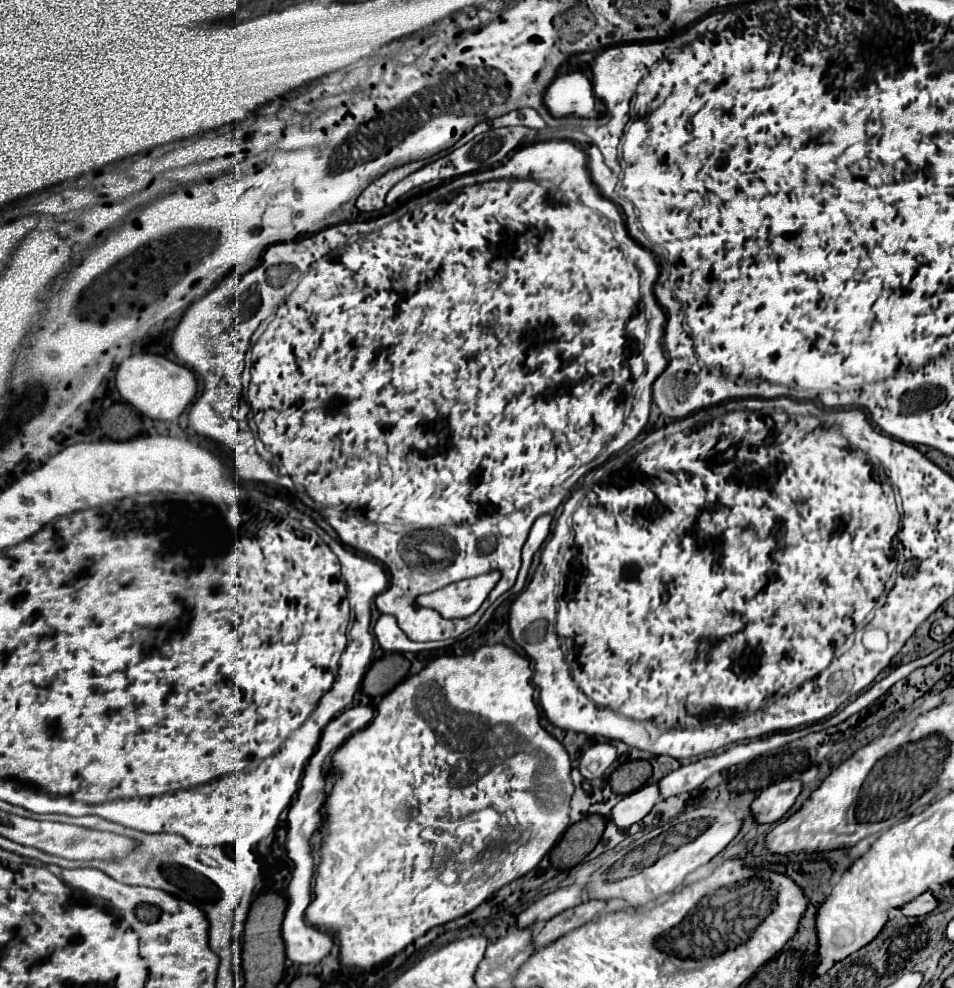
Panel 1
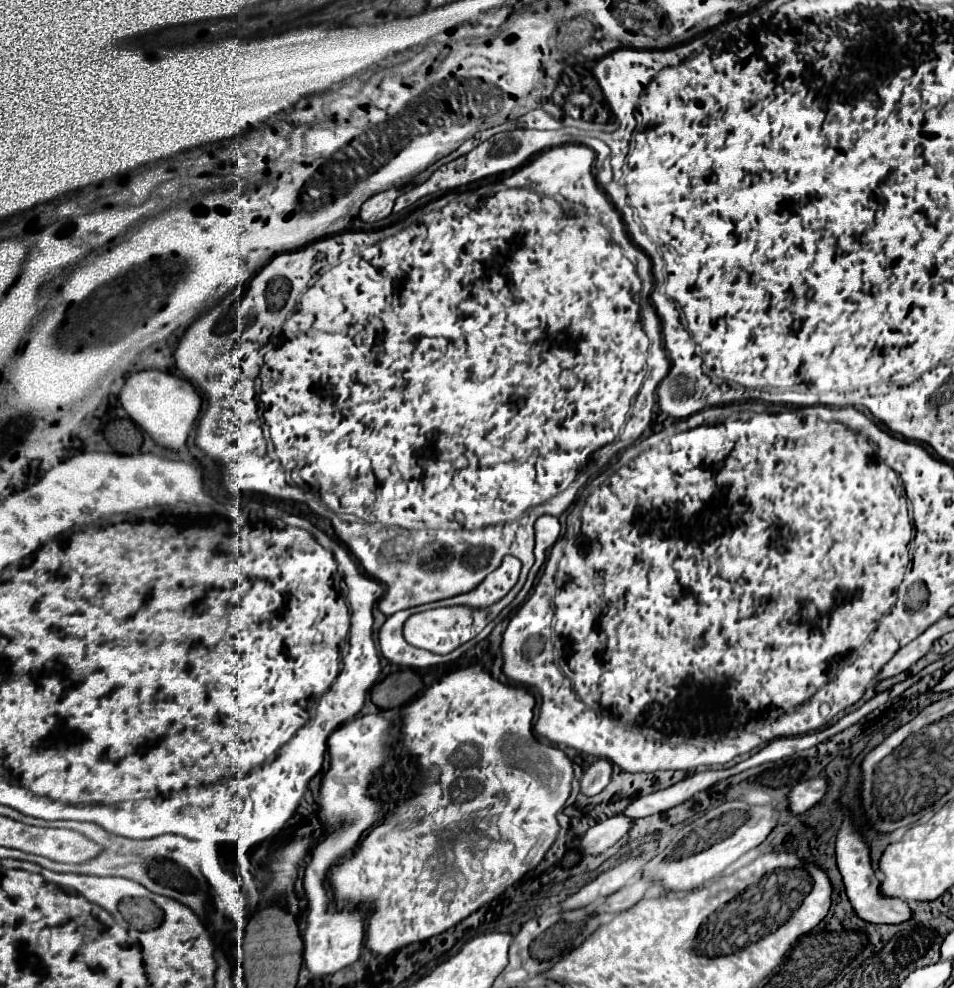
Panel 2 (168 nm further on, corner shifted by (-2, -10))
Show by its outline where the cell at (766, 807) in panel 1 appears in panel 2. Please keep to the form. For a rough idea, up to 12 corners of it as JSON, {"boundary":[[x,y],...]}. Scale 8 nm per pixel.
{"boundary":[[816,777],[798,783],[788,795],[790,811],[804,813],[828,791],[830,781]]}

